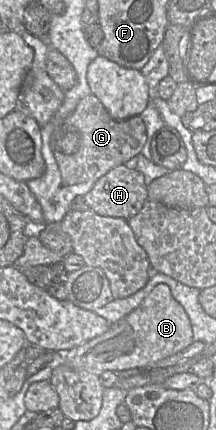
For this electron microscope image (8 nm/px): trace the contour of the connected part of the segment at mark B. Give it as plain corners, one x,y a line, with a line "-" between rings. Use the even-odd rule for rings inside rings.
160,283
139,307
113,323
107,332
65,352
64,364
100,376
106,370
121,372
148,367
186,349
193,342
188,315
181,304
173,298
170,288

